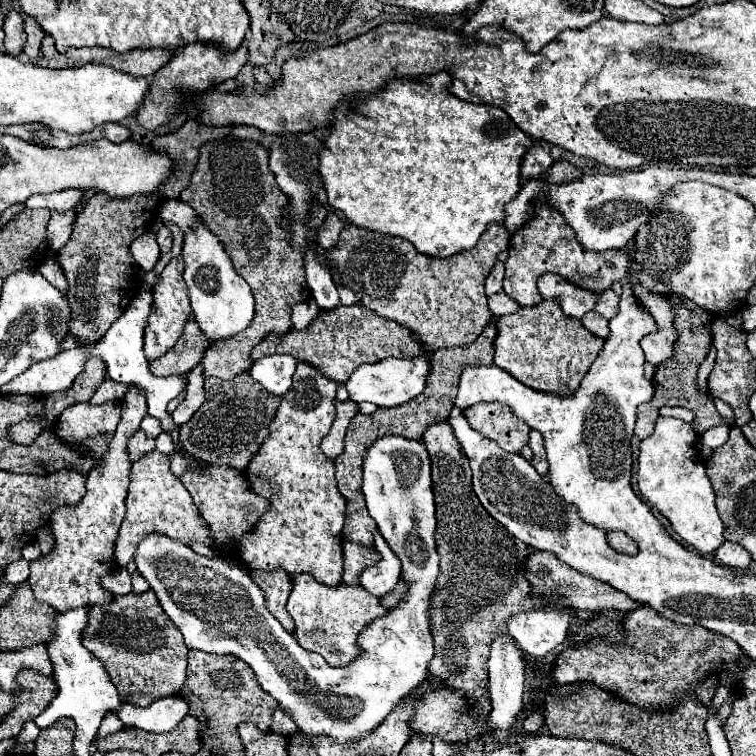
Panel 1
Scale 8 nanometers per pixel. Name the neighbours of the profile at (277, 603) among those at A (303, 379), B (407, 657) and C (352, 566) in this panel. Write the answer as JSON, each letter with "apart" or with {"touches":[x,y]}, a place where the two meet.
{"A":{"touches":[272,570]},"B":{"touches":[264,603]},"C":"apart"}

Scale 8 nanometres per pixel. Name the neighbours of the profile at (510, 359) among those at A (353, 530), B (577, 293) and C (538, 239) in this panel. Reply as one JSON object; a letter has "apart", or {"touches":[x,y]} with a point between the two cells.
{"A":{"touches":[494,339]},"B":{"touches":[562,309]},"C":{"touches":[532,305]}}

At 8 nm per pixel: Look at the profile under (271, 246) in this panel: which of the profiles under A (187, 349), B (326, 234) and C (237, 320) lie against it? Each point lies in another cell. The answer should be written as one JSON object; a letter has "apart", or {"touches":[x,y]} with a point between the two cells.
{"A":{"touches":[204,353]},"B":"apart","C":{"touches":[232,264]}}

